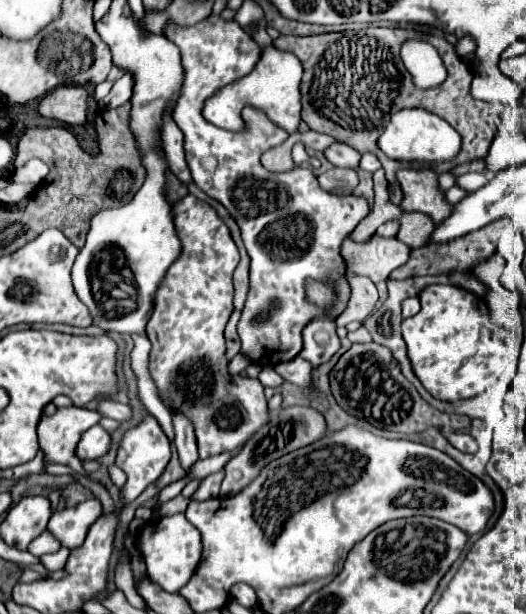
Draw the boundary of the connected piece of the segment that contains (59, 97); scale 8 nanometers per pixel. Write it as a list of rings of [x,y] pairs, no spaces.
[[[64,85],[54,93],[48,93],[40,105],[40,115],[48,119],[60,119],[71,125],[81,125],[87,121],[88,92],[78,85]]]

